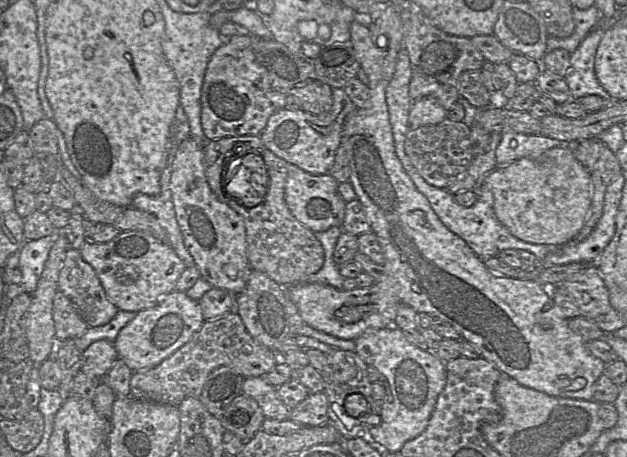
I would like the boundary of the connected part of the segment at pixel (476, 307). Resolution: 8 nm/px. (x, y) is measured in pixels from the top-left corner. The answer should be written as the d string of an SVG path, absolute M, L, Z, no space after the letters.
M354 20L350 26L350 33L350 43L355 50L357 58L361 64L361 69L368 75L370 99L367 106L363 106L363 108L356 108L346 117L343 125L340 145L344 147L345 153L347 154L350 163L351 176L349 182L354 188L357 199L364 207L367 221L370 224L372 231L377 235L385 255L385 262L383 264L383 280L375 282L371 287L368 288L356 288L354 290L348 291L339 290L322 283L297 283L292 286L284 286L286 287L288 298L296 305L302 319L310 327L331 336L346 340L355 340L367 330L381 329L393 326L399 305L409 305L418 313L423 312L430 314L434 317L434 319L440 319L452 325L461 334L461 340L470 342L472 345L479 349L482 358L493 362L502 373L505 373L508 376L514 378L521 385L544 392L551 396L586 401L593 400L593 384L603 373L605 373L607 365L599 358L593 356L590 353L588 345L584 342L583 338L569 327L566 319L563 316L563 313L561 312L560 307L556 305L555 301L552 299L552 293L548 290L548 287L545 286L545 284L540 284L536 281L510 278L506 277L506 275L495 273L485 265L485 263L474 253L474 251L462 238L451 232L441 222L437 214L432 209L428 199L417 190L416 186L406 173L395 153L393 133L390 125L388 107L385 97L385 90L388 82L385 80L385 73L382 67L382 52L375 46L371 37L371 31L367 24L358 20Z

